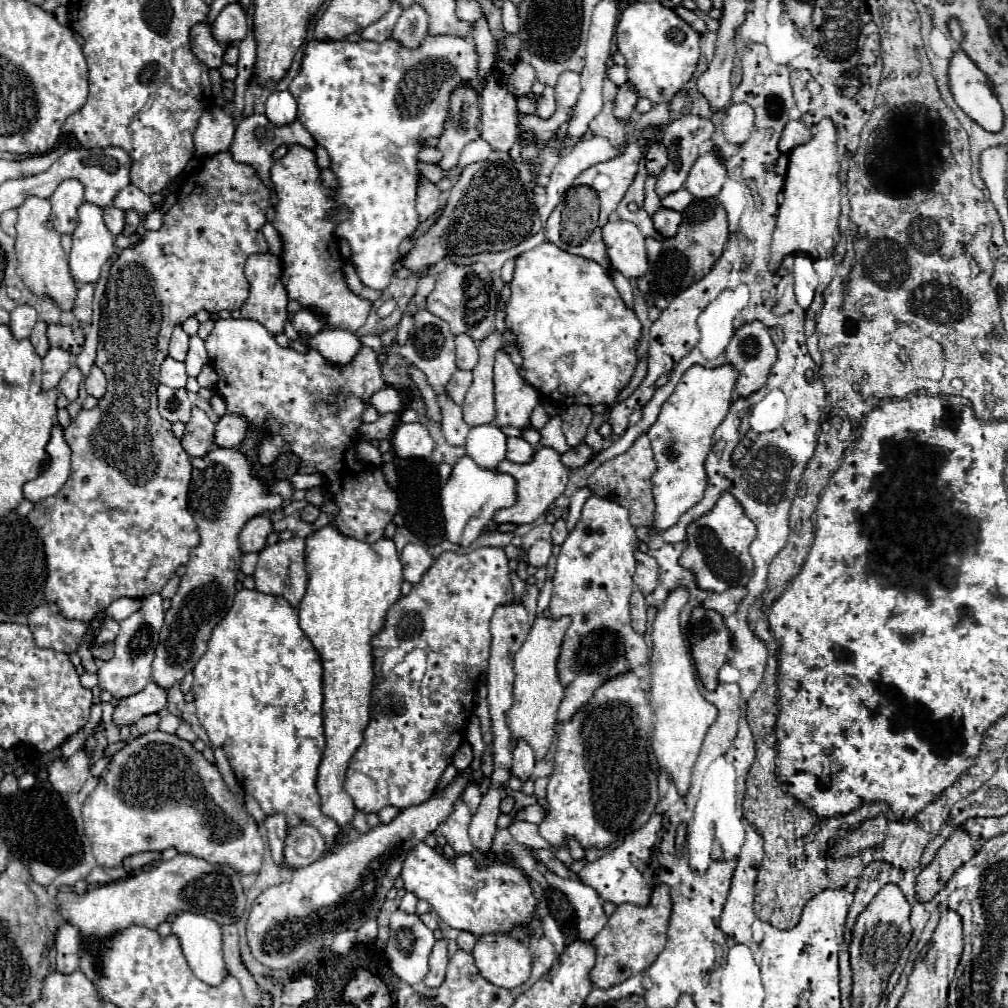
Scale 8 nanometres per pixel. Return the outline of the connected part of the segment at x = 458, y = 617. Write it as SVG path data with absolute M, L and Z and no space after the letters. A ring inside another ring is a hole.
M475 548L469 554L457 554L457 552L443 552L435 564L423 574L421 582L413 586L409 596L399 598L387 612L387 620L385 620L385 628L373 638L373 660L375 660L375 684L373 684L373 694L371 694L371 718L369 724L365 728L363 734L363 744L359 746L359 750L355 752L355 756L351 758L349 770L347 770L347 780L345 780L345 790L349 792L349 796L353 798L357 810L365 812L365 814L375 814L385 806L395 806L399 810L415 806L425 802L437 788L437 782L443 774L443 770L447 768L447 764L453 760L455 750L459 748L459 744L463 742L463 730L465 730L465 722L471 718L471 710L473 710L473 698L475 698L475 688L477 688L477 680L481 678L481 674L487 670L487 660L489 660L489 644L491 644L491 632L489 632L489 624L491 624L491 616L497 610L497 606L503 604L511 604L513 602L513 584L509 578L509 560L505 556L503 548ZM415 648L429 648L429 656L427 656L427 670L423 674L423 678L419 682L413 680L405 680L399 674L395 674L395 664L403 662L403 658L415 650Z

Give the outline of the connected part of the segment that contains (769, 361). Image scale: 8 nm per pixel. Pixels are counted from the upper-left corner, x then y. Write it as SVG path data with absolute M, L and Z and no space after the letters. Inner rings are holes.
M759 320L743 324L727 346L727 360L739 370L735 390L747 398L765 386L769 370L777 362L777 348L767 326Z

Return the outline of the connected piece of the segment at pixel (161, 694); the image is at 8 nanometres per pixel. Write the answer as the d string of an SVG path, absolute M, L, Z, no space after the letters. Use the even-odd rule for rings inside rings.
M149 682L141 692L133 694L133 696L129 696L129 698L119 700L119 704L117 704L117 708L115 708L115 714L113 714L113 720L115 720L119 726L133 724L133 722L137 722L141 716L155 714L155 712L167 708L167 702L169 702L167 690L161 688L161 686L155 684L155 682Z

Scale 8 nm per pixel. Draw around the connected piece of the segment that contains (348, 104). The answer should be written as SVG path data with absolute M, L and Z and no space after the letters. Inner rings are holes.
M427 34L417 48L405 48L397 40L339 40L319 42L311 40L305 48L301 72L291 82L289 92L297 100L297 118L323 146L331 160L339 188L333 190L331 200L341 210L349 210L343 222L337 222L335 236L345 238L351 246L351 260L361 282L373 290L385 290L393 278L393 264L399 260L399 244L411 236L419 226L415 210L419 170L417 156L427 138L439 138L449 114L449 100L459 86L479 80L479 56L471 36Z

